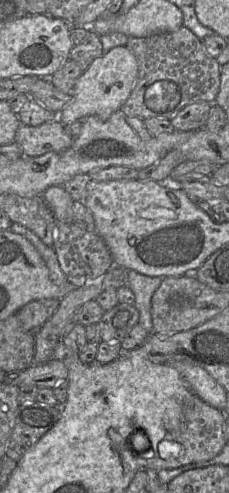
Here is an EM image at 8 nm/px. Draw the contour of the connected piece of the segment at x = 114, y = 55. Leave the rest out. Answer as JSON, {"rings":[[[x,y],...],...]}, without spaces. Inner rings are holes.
{"rings":[[[127,46],[114,47],[102,56],[96,58],[76,80],[70,101],[58,114],[58,120],[65,126],[88,117],[97,116],[105,121],[121,106],[133,91],[139,71],[139,64],[134,54]]]}

